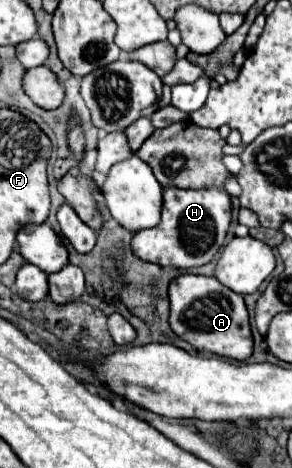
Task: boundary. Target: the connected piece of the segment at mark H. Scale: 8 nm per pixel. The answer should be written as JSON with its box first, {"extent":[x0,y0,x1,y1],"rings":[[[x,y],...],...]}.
{"extent":[132,189,232,269],"rings":[[[164,189],[162,219],[156,227],[138,231],[132,237],[132,251],[136,257],[160,267],[192,269],[212,261],[224,243],[232,219],[230,195],[224,189]]]}

